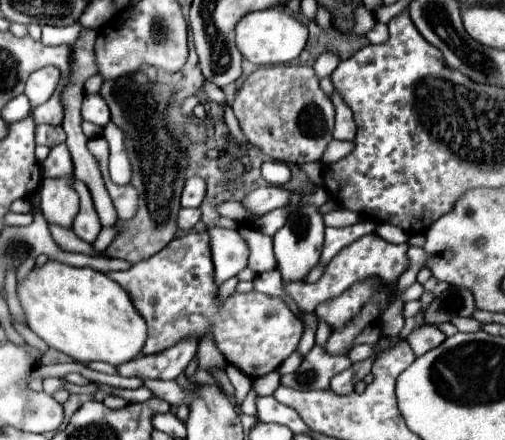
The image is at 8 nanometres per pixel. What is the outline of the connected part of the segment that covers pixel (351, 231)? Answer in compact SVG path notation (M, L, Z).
M359 221L351 227L325 227L325 243L323 243L323 253L321 253L321 265L327 265L341 249L345 249L347 245L351 245L353 241L357 241L363 235L369 235L375 231L375 223L373 221Z

